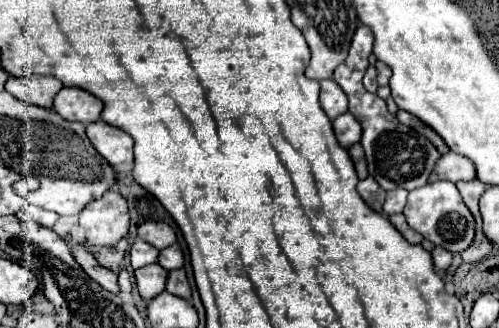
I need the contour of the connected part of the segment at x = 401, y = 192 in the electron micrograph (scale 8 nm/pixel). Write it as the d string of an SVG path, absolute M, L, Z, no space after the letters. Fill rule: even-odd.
M394 189L394 191L388 191L386 201L384 201L384 215L388 217L388 215L402 213L404 207L406 207L406 195L408 195L406 189Z

